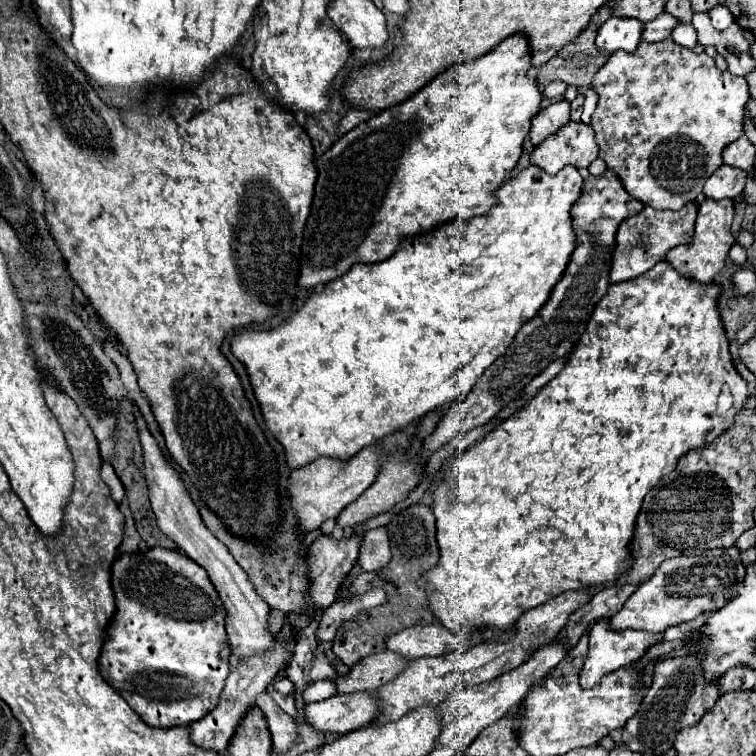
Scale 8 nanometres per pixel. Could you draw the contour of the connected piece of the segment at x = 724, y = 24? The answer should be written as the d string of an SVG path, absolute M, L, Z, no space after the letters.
M716 6L710 10L710 20L712 20L712 26L716 30L726 30L734 22L734 16L728 12L728 8Z

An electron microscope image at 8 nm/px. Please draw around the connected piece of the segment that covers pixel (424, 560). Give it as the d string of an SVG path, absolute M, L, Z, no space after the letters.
M414 504L400 512L390 524L392 534L392 560L386 568L378 572L364 572L358 574L350 588L340 588L338 598L350 598L354 594L366 592L368 588L380 586L388 594L388 602L380 608L370 608L368 612L362 612L356 620L348 620L348 624L340 626L340 632L334 638L332 652L348 666L352 668L356 662L360 662L364 656L376 654L386 650L386 638L410 628L410 626L426 626L436 622L434 612L430 610L428 594L426 594L426 580L424 574L432 570L432 566L440 560L438 544L436 544L436 528L434 528L434 514L432 508L426 504Z

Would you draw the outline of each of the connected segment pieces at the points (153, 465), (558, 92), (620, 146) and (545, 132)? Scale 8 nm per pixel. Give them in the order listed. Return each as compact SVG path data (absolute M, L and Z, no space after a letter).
M134 408L134 414L136 414L138 430L140 430L140 442L142 442L142 448L144 448L146 482L148 482L152 512L156 514L158 528L168 538L172 538L188 558L192 558L196 564L200 564L208 572L212 584L216 586L216 590L218 590L218 594L224 600L224 606L228 610L226 630L228 630L228 642L230 642L232 656L236 660L248 660L250 656L258 656L258 654L268 652L268 648L272 648L276 644L274 634L268 630L270 606L258 596L258 592L256 592L254 584L250 582L248 574L238 566L238 562L232 558L228 548L208 532L208 528L204 526L204 522L198 514L198 508L190 500L188 490L184 488L178 472L168 464L168 460L160 452L156 440L150 436L146 422L140 416L138 408Z
M553 81L545 86L543 90L543 96L547 99L562 96L565 93L567 87L568 85L562 81Z
M672 38L668 40L660 40L660 42L640 42L640 48L636 48L636 52L628 54L628 52L614 52L608 62L602 66L600 72L596 72L594 80L592 80L592 88L598 92L600 100L596 106L596 112L592 114L592 128L596 132L596 142L600 146L600 158L606 162L608 168L612 168L620 178L624 188L628 190L628 194L632 194L636 200L660 210L660 208L670 208L670 210L680 210L686 202L696 200L696 196L702 192L704 182L722 166L722 150L724 146L728 146L730 142L734 142L736 138L740 138L744 134L744 106L750 100L750 88L746 78L742 76L734 76L728 70L718 70L714 58L710 58L708 54L694 54L692 50L676 44Z
M560 100L556 104L540 110L534 116L532 128L530 128L530 140L532 140L532 144L538 146L548 136L556 134L568 120L570 120L570 102L568 100Z

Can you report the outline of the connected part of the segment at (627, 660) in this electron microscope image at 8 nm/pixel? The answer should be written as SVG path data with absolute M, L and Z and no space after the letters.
M598 618L588 632L588 640L590 640L590 650L588 650L588 660L584 664L584 670L582 670L582 688L592 688L602 676L622 666L630 666L642 660L644 652L648 652L652 644L662 640L662 634L648 634L648 632L638 632L638 630L612 630L610 618Z

